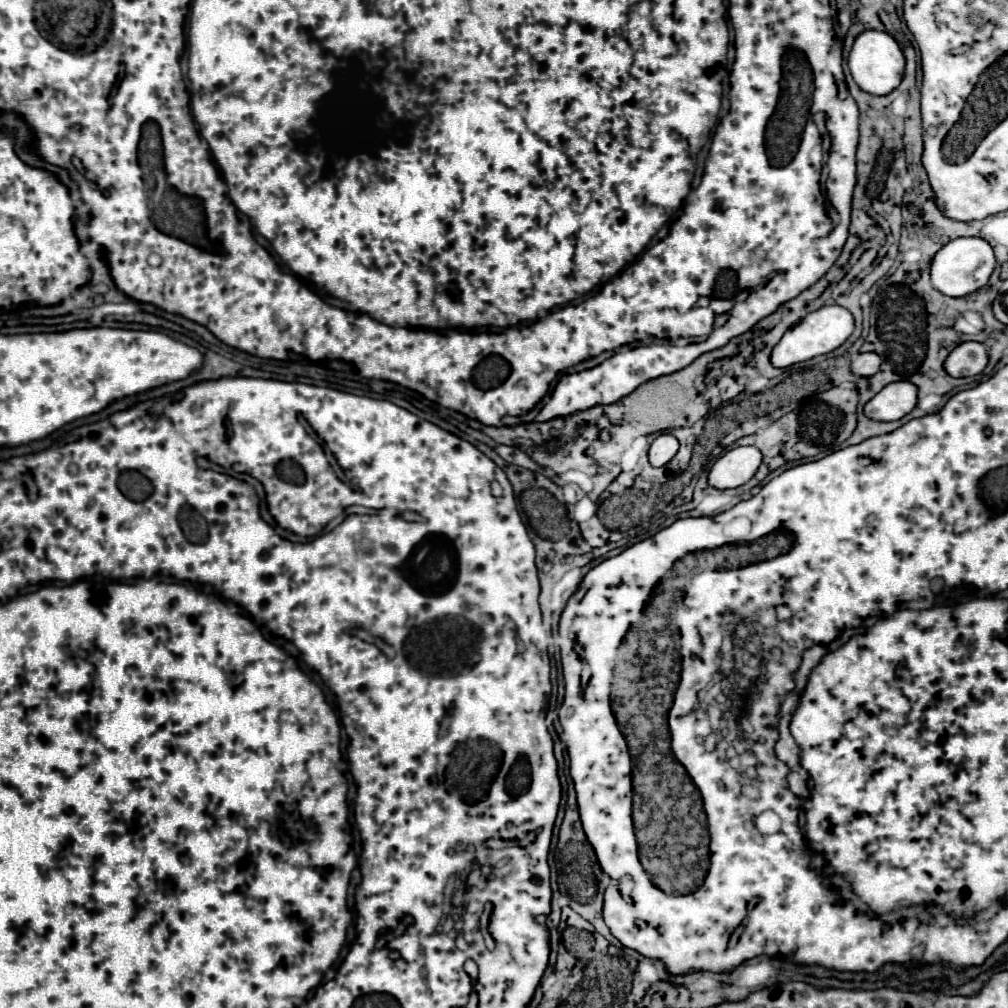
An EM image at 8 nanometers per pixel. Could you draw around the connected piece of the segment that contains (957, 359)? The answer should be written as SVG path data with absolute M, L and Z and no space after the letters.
M962 342L944 360L944 370L952 378L976 376L988 364L988 350L980 342Z

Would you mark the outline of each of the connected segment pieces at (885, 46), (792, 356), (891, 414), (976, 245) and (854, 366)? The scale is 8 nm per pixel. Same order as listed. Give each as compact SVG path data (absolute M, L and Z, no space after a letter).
M866 30L862 32L854 46L852 46L852 52L848 56L848 68L854 76L854 82L868 94L874 94L874 96L886 96L890 94L894 88L898 88L900 80L902 80L902 74L904 74L904 54L900 50L900 46L896 44L896 40L886 34L886 32L878 32L878 30Z
M842 306L820 308L818 312L810 312L810 316L802 318L794 328L790 328L782 336L782 340L774 346L772 364L776 368L788 368L792 364L806 362L806 360L810 360L814 356L828 354L828 352L836 350L838 346L842 346L850 338L852 332L854 332L854 318L846 308L842 308Z
M888 384L882 392L878 392L878 396L866 402L864 414L870 420L900 420L916 406L916 396L918 388L914 388L914 384Z
M956 238L942 246L930 264L930 282L932 286L952 298L964 298L972 292L986 286L992 270L996 266L996 258L992 246L982 238Z
M866 352L866 354L858 354L854 356L852 364L850 364L850 370L856 374L856 376L862 376L862 378L870 378L878 372L882 364L882 358L880 356L874 356L874 352Z

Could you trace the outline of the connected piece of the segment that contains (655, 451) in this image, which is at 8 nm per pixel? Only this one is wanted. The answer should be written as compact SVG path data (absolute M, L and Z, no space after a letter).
M660 434L652 446L650 446L650 464L652 466L664 466L670 462L678 452L678 440L672 434Z

